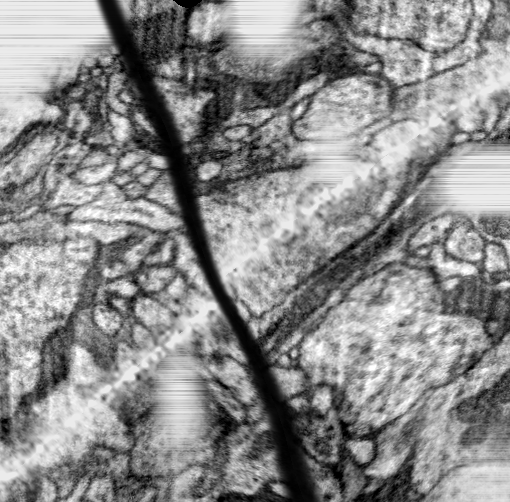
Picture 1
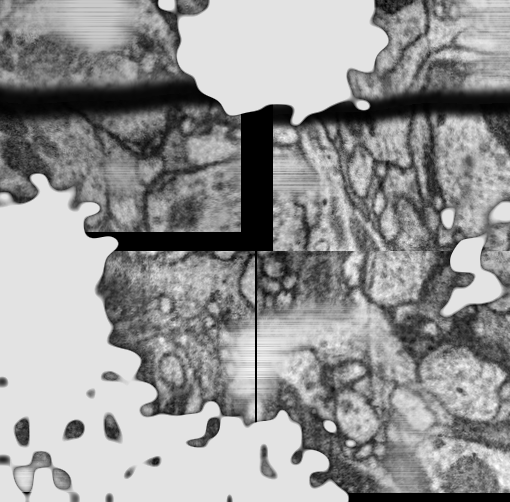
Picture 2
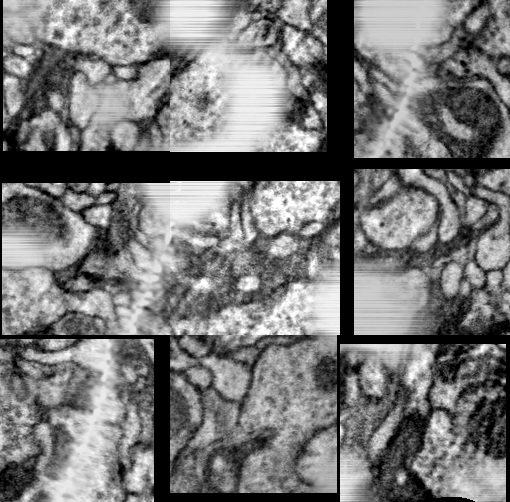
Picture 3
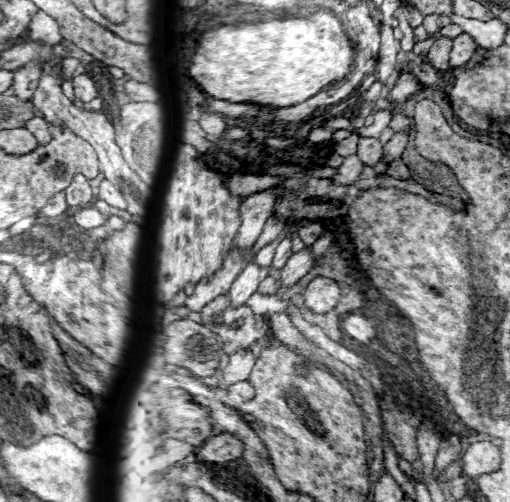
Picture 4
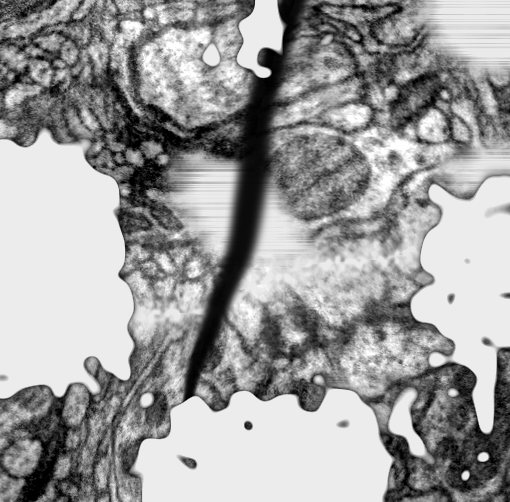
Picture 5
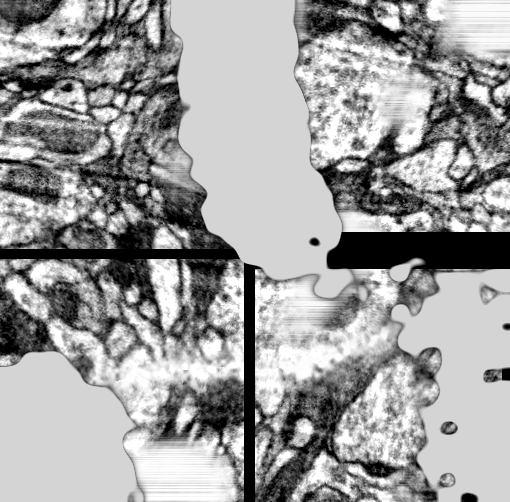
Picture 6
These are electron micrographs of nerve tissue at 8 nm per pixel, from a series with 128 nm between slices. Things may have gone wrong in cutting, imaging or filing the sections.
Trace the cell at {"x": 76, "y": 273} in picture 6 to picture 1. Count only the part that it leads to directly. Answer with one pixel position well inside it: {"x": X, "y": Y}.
{"x": 108, "y": 208}

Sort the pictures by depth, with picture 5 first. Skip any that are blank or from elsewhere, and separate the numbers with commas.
5, 4, 1, 2, 3, 6

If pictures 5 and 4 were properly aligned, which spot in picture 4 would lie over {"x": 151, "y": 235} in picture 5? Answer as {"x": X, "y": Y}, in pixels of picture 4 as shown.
{"x": 307, "y": 203}

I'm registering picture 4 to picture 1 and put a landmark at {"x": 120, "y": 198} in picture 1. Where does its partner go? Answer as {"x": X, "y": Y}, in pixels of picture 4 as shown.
{"x": 341, "y": 171}

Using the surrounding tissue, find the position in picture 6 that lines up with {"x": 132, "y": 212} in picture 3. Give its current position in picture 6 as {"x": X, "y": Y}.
{"x": 140, "y": 122}

